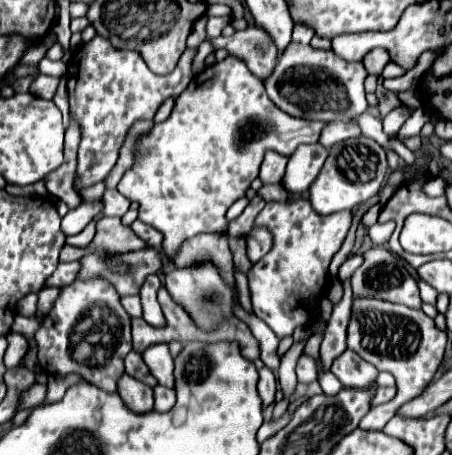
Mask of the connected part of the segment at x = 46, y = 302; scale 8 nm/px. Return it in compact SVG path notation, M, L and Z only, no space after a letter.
M46 287L38 293L38 300L41 300L41 316L47 316L58 297L58 291L60 289L56 287Z

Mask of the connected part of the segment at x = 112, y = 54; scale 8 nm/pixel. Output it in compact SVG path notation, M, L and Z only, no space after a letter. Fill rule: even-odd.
M99 34L92 41L80 45L80 49L72 55L72 61L68 63L70 115L80 127L78 169L74 179L74 191L78 191L78 195L82 189L92 187L108 177L108 171L112 171L112 167L116 165L120 147L132 123L140 119L152 119L158 105L162 105L168 97L180 95L188 87L188 83L192 81L190 65L196 52L197 49L187 48L170 75L154 75L146 67L144 59L140 59L138 51L116 49L108 39Z

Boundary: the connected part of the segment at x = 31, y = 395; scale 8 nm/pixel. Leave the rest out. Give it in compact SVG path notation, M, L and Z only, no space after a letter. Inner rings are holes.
M34 383L28 391L24 391L20 395L20 409L30 409L30 407L36 407L44 401L46 397L46 385L40 385L40 383Z

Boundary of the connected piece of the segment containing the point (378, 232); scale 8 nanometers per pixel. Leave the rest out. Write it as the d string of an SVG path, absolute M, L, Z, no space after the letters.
M392 221L372 225L370 227L370 239L372 239L372 243L374 245L386 245L388 239L390 239L390 235L392 235L392 231L394 231L394 225L396 223L392 223Z

